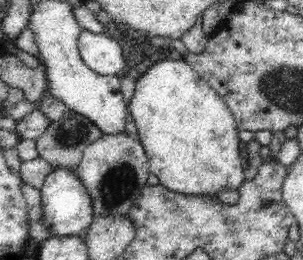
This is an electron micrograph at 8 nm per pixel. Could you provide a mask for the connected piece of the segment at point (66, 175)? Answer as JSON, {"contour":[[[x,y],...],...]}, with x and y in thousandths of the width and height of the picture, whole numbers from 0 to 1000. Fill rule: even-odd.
{"contour":[[[175,646],[149,685],[149,704],[132,727],[132,754],[139,765],[135,858],[188,912],[257,904],[274,881],[290,881],[310,846],[304,765],[241,650]]]}

